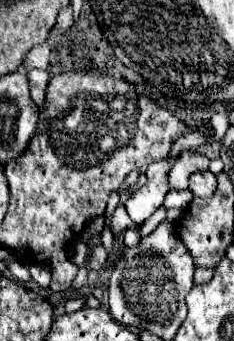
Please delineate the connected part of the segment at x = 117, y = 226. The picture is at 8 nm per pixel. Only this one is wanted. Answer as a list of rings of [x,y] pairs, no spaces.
[[[120,204],[120,206],[116,206],[116,210],[114,210],[114,214],[112,214],[112,232],[114,232],[114,236],[120,236],[126,228],[130,228],[132,226],[132,220],[128,218],[128,212],[124,210],[124,206]]]

